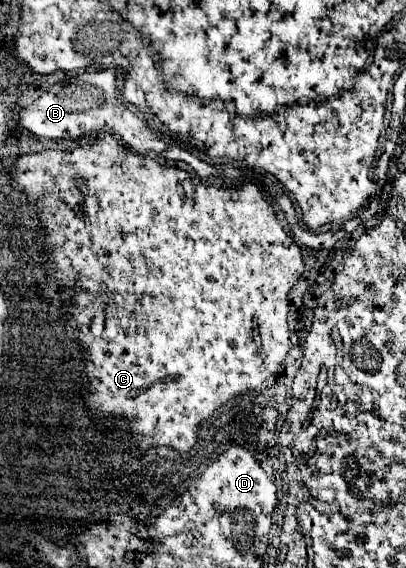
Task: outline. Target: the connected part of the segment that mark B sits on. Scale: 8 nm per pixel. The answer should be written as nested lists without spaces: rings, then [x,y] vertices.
[[[104,69],[94,73],[80,73],[64,83],[56,83],[50,91],[42,93],[30,107],[20,111],[20,125],[38,137],[48,139],[80,139],[96,133],[110,133],[124,141],[136,153],[148,153],[154,143],[152,133],[144,127],[122,101],[116,103],[116,69]]]

